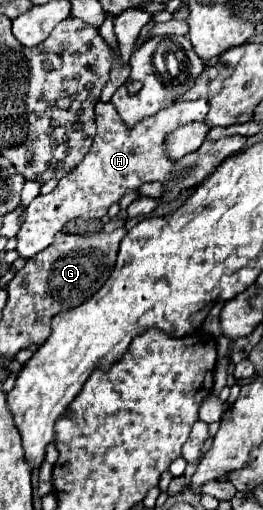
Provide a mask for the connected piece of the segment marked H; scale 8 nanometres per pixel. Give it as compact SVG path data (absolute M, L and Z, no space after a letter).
M207 100L175 102L169 108L141 120L135 128L127 128L111 102L97 102L95 120L97 136L95 144L81 160L81 164L63 180L57 188L45 196L37 196L21 216L21 228L17 232L17 252L21 258L33 258L47 248L55 234L73 218L103 218L111 204L115 204L127 188L139 188L145 182L165 182L171 178L175 162L167 156L167 144L163 142L173 130L191 122L203 122L207 116Z

